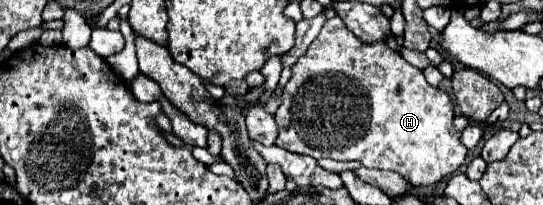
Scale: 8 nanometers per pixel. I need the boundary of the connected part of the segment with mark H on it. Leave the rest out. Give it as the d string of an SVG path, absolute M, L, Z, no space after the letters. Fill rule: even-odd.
M339 16L327 20L313 40L309 50L293 64L291 80L283 88L283 102L277 108L275 120L279 126L277 146L307 154L315 160L359 160L365 168L393 170L413 182L425 186L453 174L467 156L467 148L459 142L459 132L453 128L453 104L449 96L427 84L423 72L411 66L403 56L385 42L365 44L349 32Z

